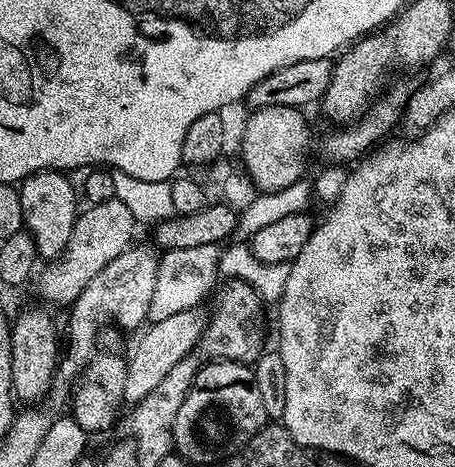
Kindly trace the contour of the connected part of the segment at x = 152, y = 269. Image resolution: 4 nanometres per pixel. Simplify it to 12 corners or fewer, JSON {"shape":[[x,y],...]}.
{"shape":[[129,247],[72,302],[54,404],[69,400],[103,325],[148,321],[160,259]]}

